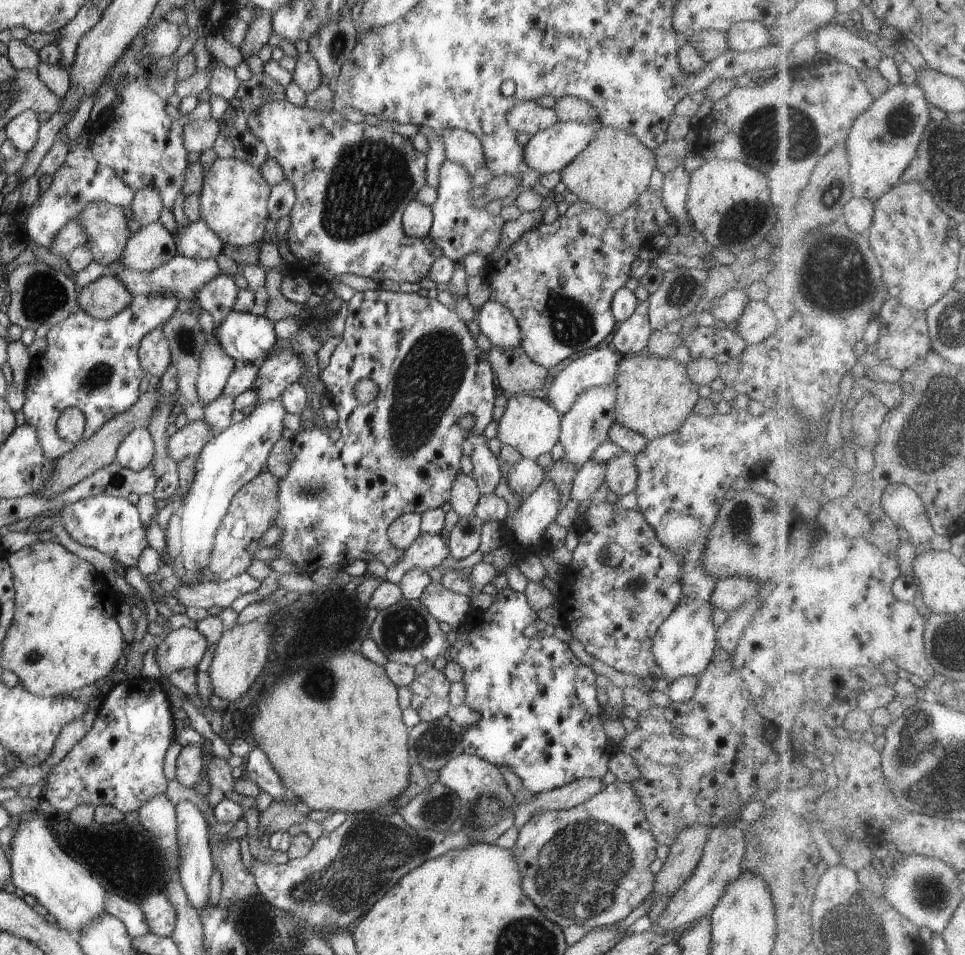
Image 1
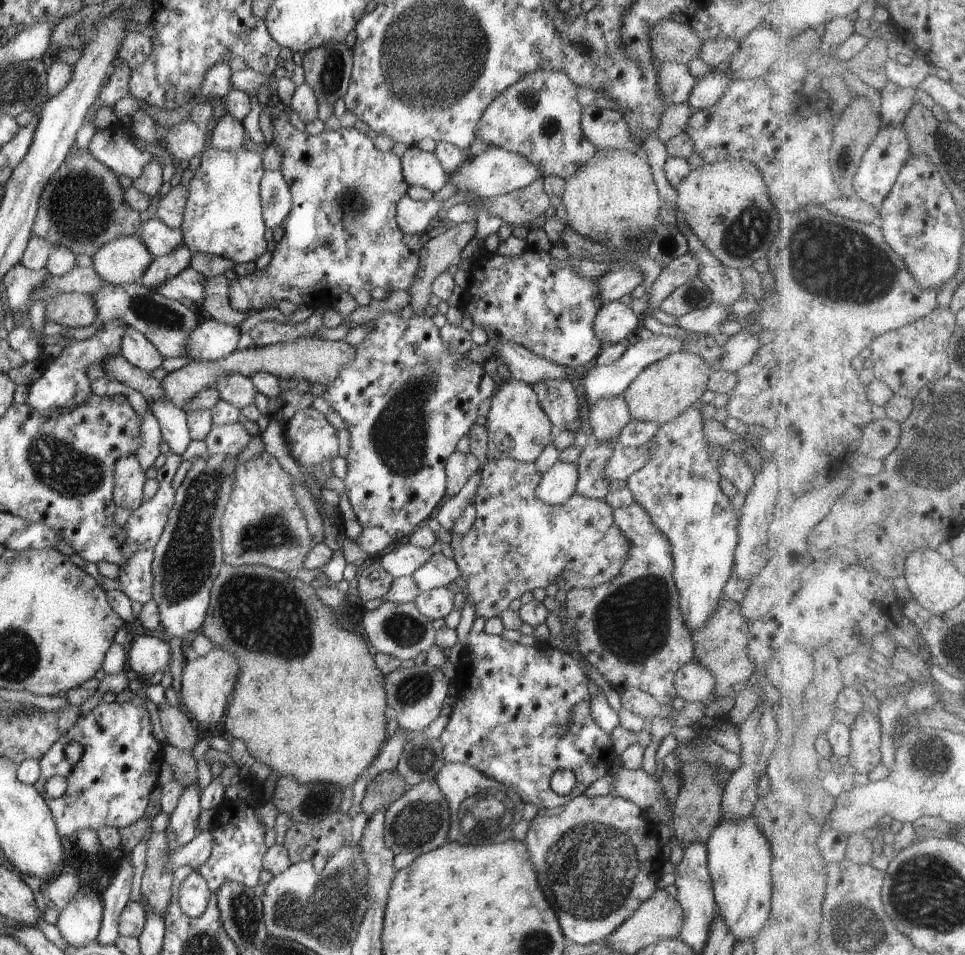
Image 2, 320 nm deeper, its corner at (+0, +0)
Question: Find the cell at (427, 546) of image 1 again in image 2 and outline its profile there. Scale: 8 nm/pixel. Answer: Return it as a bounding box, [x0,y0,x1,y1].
[378,542,438,579]

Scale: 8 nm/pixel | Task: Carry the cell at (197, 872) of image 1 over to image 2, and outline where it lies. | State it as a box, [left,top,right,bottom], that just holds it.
[169,785,201,844]

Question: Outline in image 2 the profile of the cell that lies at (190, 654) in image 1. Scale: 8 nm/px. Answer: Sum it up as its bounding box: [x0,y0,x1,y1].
[127,633,172,679]

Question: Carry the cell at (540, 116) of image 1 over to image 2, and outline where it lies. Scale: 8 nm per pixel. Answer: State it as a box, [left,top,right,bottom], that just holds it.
[475,69,597,178]

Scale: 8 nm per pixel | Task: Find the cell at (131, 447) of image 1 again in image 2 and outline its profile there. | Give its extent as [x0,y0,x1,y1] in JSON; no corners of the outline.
[113,455,147,510]

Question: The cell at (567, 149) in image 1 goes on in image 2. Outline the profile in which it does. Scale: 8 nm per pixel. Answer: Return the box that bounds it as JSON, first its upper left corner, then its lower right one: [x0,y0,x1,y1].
[447,147,542,200]

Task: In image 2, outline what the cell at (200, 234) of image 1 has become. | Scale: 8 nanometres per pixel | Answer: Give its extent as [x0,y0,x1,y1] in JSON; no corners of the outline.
[138,219,184,259]

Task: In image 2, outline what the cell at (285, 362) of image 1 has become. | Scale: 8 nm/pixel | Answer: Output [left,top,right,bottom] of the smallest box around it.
[212,373,257,410]

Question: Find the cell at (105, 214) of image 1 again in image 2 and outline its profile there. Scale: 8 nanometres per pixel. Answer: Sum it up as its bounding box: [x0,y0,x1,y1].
[31,144,142,256]

